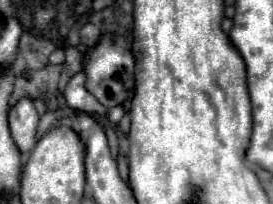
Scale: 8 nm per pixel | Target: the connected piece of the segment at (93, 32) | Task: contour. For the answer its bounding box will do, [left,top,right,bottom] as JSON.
[81,22,101,48]

